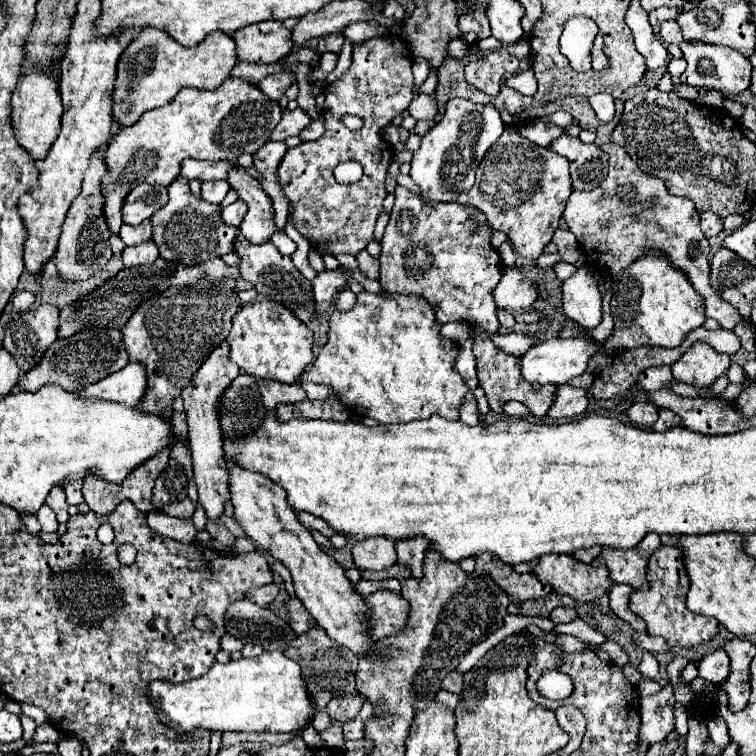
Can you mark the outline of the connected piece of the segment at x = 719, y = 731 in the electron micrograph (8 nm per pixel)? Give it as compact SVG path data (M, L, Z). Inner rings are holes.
M715 714L713 718L709 718L707 728L709 728L709 736L711 736L711 742L715 744L715 748L725 750L727 744L731 742L731 738L729 738L729 734L727 734L727 724L725 724L725 720Z

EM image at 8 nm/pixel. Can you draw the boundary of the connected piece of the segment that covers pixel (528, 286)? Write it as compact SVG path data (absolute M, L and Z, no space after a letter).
M501 266L501 280L497 288L493 288L493 298L497 308L501 310L525 310L537 300L537 284L527 280L519 268Z

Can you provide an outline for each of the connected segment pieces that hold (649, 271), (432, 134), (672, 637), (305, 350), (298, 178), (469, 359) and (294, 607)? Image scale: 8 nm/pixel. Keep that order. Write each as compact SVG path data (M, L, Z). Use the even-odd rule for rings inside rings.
M643 252L629 268L613 276L611 312L615 320L613 336L603 344L605 352L627 350L637 346L663 346L675 348L685 334L705 322L701 294L689 284L685 272L673 268L661 252Z
M451 98L441 122L425 132L419 150L413 152L409 174L421 188L421 196L435 202L455 202L461 192L473 186L477 164L501 136L503 128L501 114L495 112L491 104L473 104L463 98Z
M661 546L653 552L647 566L647 580L649 590L635 590L631 594L629 606L637 616L641 616L647 622L647 634L661 636L669 646L699 646L703 642L709 642L719 628L719 622L713 618L697 616L687 610L685 596L689 588L689 578L685 574L685 566L681 560L681 550L677 546Z
M273 300L245 304L233 316L233 328L227 342L231 346L231 360L241 368L241 372L255 378L293 384L313 362L313 332L301 320L297 320L289 308Z
M395 34L371 38L353 46L351 68L325 88L325 134L315 142L301 142L289 148L277 168L277 180L293 206L291 222L299 232L307 234L305 238L321 256L355 256L373 238L373 228L387 196L385 176L393 158L393 148L383 138L383 128L413 100L411 64L413 56L405 40ZM343 114L361 116L363 128L359 132L347 130L339 122ZM345 160L357 160L363 166L365 174L359 182L347 186L335 182L333 168Z
M469 338L467 342L461 344L459 348L459 358L457 358L457 364L455 364L455 370L463 376L465 384L469 386L469 390L475 394L475 400L479 404L479 412L481 412L481 420L483 416L489 412L489 404L485 400L485 394L483 394L483 388L477 380L477 372L475 372L475 354L473 354L473 338Z
M291 598L287 602L287 610L289 610L289 616L291 616L289 624L297 634L305 634L305 632L309 632L311 628L317 626L317 622L313 620L313 616L309 616L309 612L305 610L305 606L301 604L299 598Z

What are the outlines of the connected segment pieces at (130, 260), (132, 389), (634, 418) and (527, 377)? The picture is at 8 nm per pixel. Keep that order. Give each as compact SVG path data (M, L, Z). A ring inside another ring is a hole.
M147 240L145 244L127 246L123 250L123 264L127 268L129 266L139 266L139 264L153 264L157 256L159 256L157 244L153 244L153 240Z
M127 364L121 368L121 372L115 372L107 376L105 380L99 380L95 384L89 384L79 392L79 396L85 398L97 398L97 400L109 400L119 402L123 406L137 406L143 398L147 384L145 384L145 370L141 364Z
M637 400L629 410L627 416L635 426L653 426L657 420L659 408L655 404L647 404L647 400Z
M551 338L547 342L531 346L521 356L521 378L529 384L555 384L561 386L571 378L579 376L587 368L587 360L597 352L595 346L587 344L583 338Z

